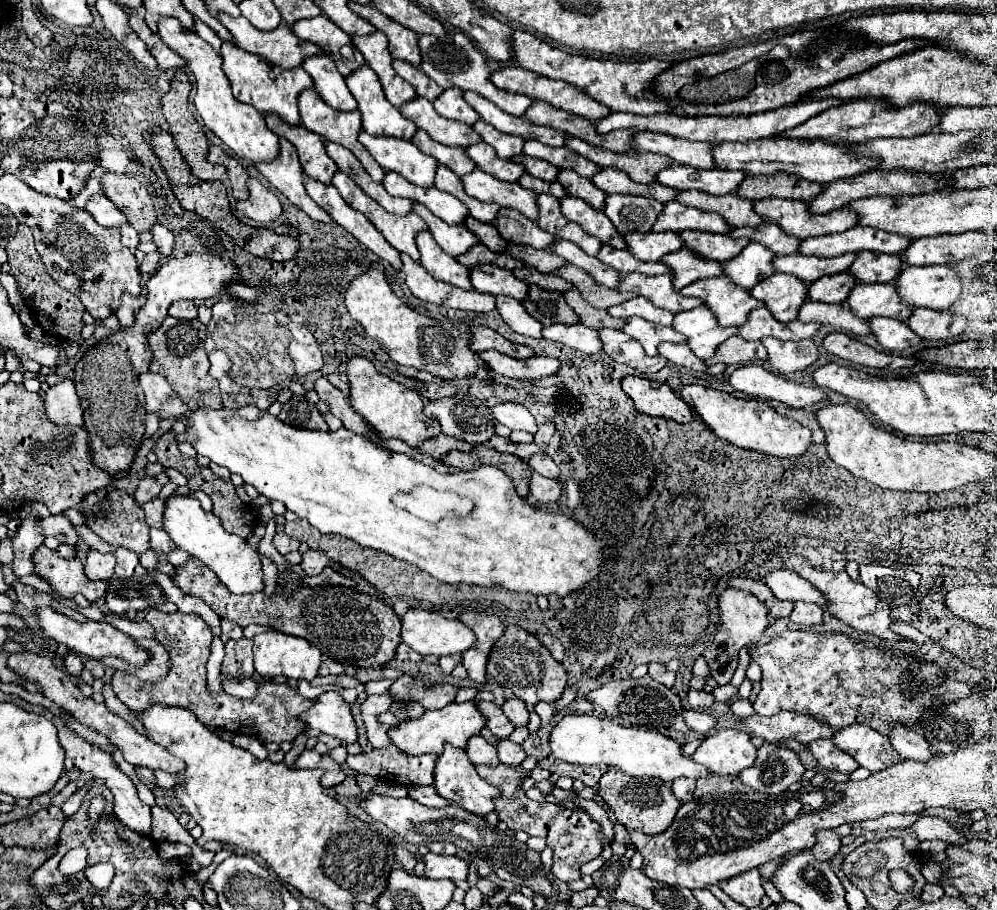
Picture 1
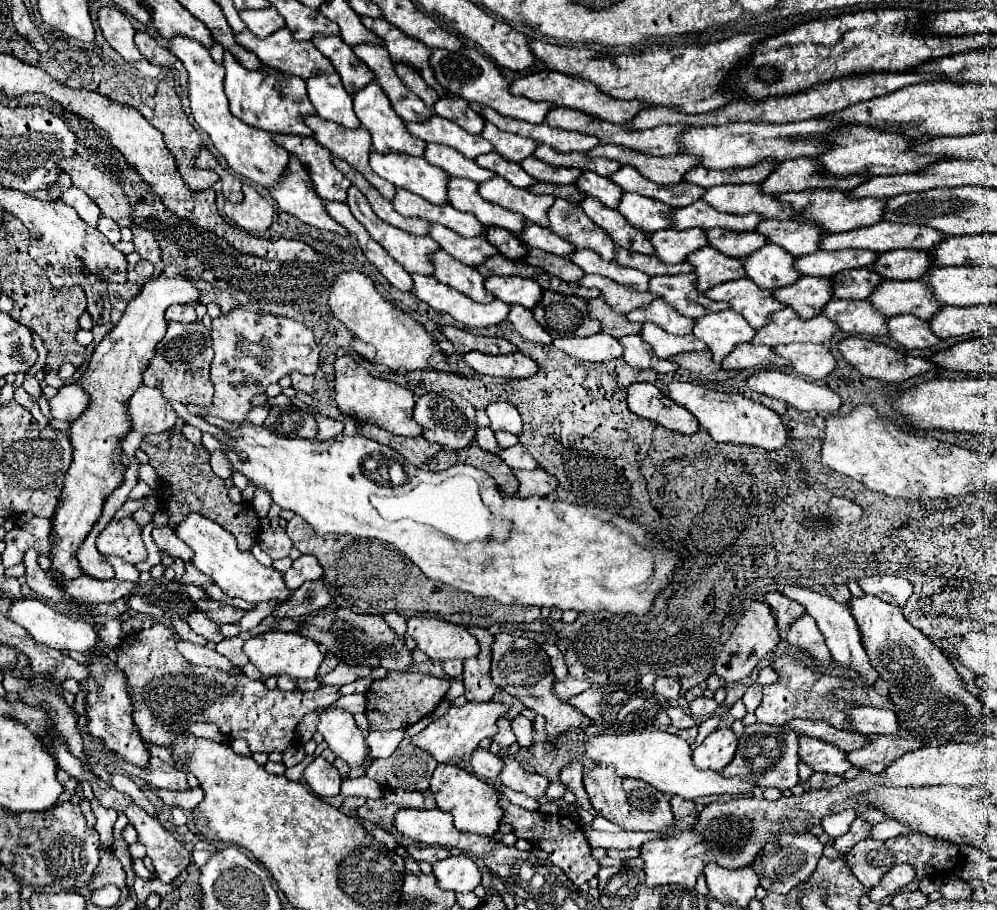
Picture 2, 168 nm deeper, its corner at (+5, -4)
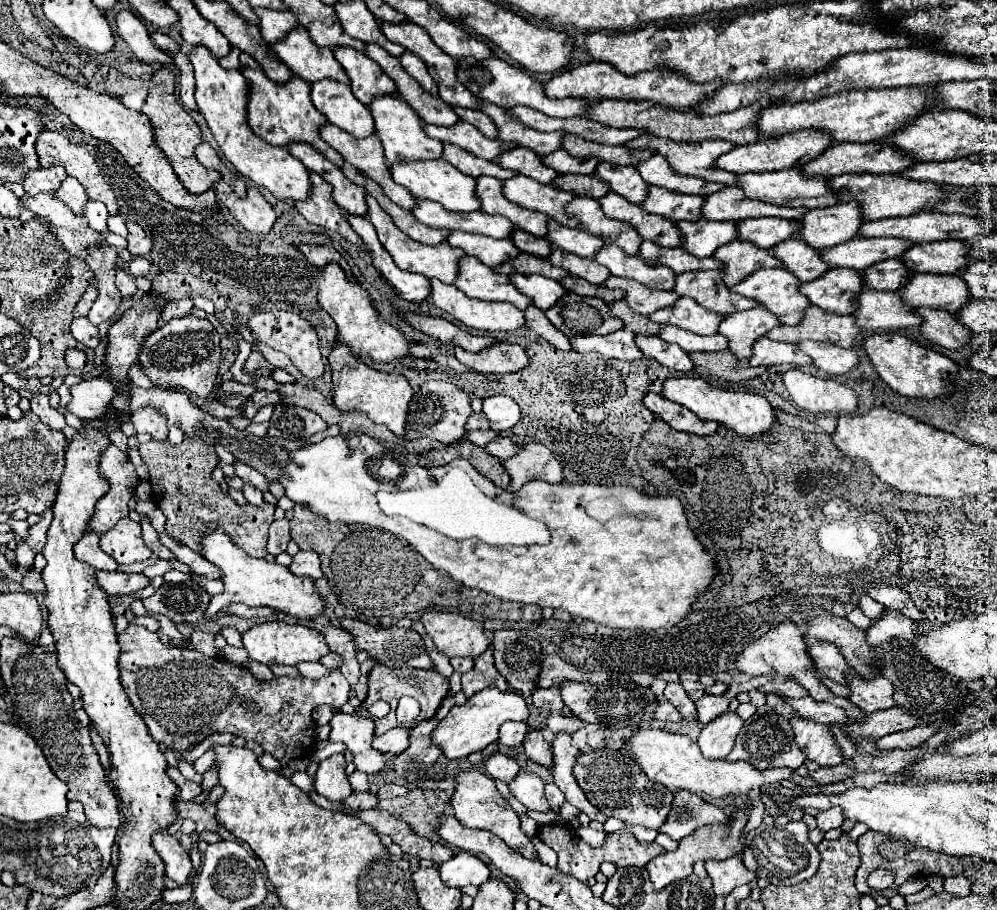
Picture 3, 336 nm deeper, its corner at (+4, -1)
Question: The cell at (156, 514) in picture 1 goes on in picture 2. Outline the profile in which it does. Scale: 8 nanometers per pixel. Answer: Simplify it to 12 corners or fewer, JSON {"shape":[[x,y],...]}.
{"shape":[[156,526],[152,538],[160,550],[188,562],[190,548],[170,526]]}

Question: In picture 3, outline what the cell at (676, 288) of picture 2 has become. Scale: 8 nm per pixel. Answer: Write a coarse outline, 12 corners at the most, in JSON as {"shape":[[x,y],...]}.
{"shape":[[723,271],[677,275],[675,293],[709,311],[731,315],[757,307],[729,293]]}

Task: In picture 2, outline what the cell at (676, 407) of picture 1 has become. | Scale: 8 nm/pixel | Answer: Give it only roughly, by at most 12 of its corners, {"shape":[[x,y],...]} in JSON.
{"shape":[[634,382],[628,408],[680,434],[698,420],[654,384]]}

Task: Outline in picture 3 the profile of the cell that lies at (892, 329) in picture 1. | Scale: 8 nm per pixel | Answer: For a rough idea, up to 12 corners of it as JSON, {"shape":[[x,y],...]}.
{"shape":[[929,307],[923,337],[945,349],[963,349],[973,333],[955,313]]}

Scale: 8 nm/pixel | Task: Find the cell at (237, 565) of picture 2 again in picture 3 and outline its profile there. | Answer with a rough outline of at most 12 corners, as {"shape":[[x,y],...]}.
{"shape":[[203,535],[203,557],[223,573],[229,603],[271,607],[295,619],[323,613],[311,577],[253,559],[225,535]]}

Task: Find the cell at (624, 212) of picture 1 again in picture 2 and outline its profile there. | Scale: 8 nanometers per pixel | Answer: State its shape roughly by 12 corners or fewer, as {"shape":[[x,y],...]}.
{"shape":[[624,194],[616,210],[646,234],[670,226],[672,208]]}

